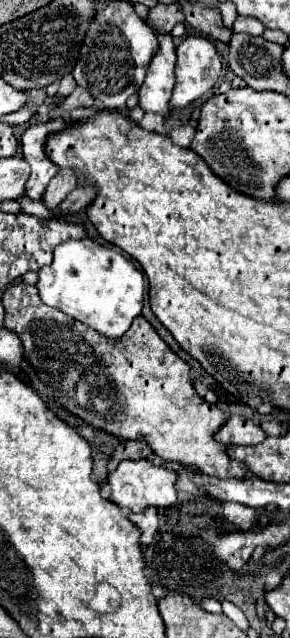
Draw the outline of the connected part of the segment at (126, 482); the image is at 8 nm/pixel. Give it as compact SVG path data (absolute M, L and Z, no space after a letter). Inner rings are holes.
M140 459L140 461L122 461L118 465L116 471L112 471L108 475L108 483L112 489L112 503L116 503L118 507L124 507L132 513L140 513L146 507L170 507L176 503L176 479L178 473L172 469L166 469L164 465L154 465L148 459Z

